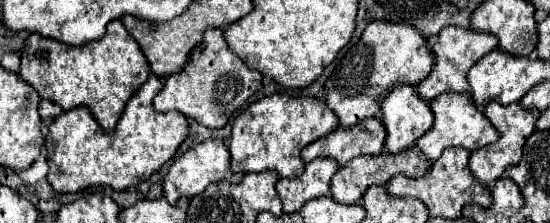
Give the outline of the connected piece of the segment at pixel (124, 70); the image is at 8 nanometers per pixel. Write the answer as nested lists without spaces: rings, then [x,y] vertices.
[[[111,21],[101,39],[81,47],[71,47],[57,39],[39,39],[37,33],[31,33],[21,49],[19,77],[27,81],[41,99],[61,105],[63,111],[85,105],[95,121],[107,131],[115,129],[127,101],[149,75],[151,71],[145,55],[121,21]]]

